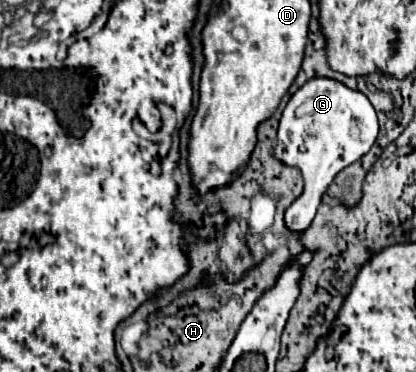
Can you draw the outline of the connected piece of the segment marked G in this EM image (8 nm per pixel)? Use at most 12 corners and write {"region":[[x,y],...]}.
{"region":[[312,78],[280,118],[274,154],[304,192],[284,216],[302,236],[340,170],[372,148],[370,100]]}

